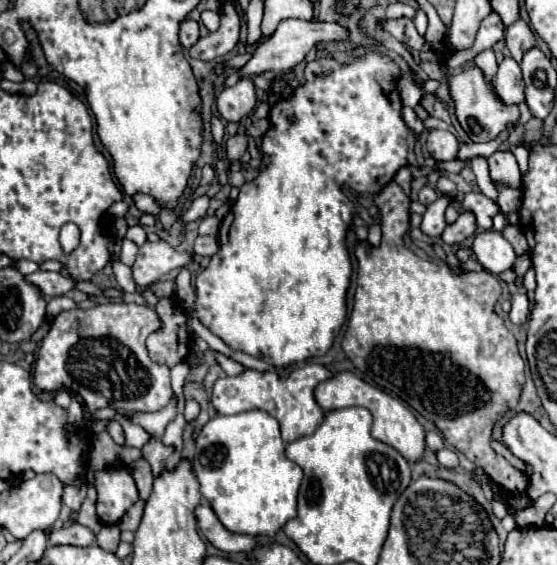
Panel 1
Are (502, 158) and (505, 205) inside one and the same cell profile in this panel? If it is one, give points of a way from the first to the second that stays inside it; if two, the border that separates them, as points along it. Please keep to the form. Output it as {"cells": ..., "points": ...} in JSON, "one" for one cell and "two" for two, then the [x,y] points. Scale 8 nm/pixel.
{"cells":"two","points":[[496,185],[510,186],[511,188],[522,189]]}

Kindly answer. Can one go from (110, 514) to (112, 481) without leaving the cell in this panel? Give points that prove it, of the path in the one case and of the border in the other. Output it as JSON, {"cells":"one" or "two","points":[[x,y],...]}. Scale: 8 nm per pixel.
{"cells":"one","points":[[116,510]]}

